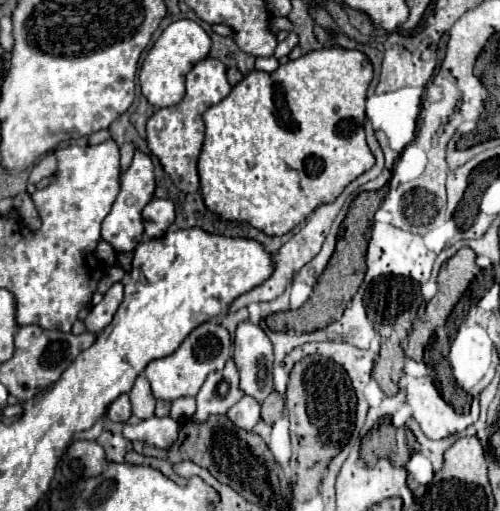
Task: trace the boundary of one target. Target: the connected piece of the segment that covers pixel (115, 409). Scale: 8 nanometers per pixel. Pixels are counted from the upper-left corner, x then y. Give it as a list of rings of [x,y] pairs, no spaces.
[[[121,394],[107,410],[107,418],[113,422],[127,422],[127,418],[131,416],[131,404],[129,404],[129,396]]]

